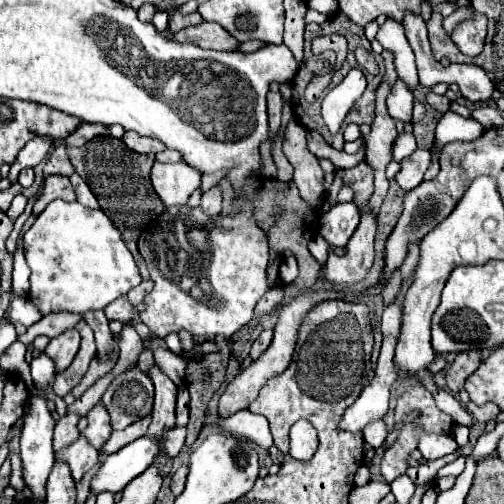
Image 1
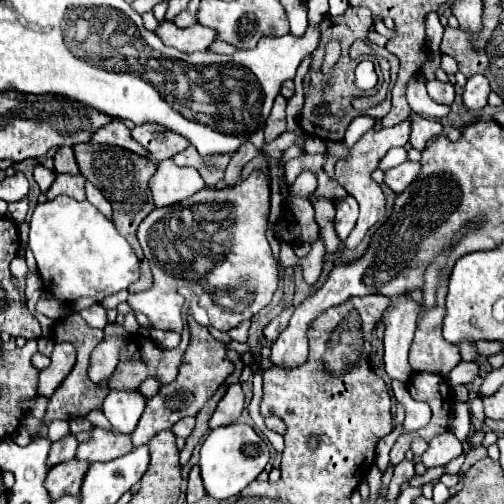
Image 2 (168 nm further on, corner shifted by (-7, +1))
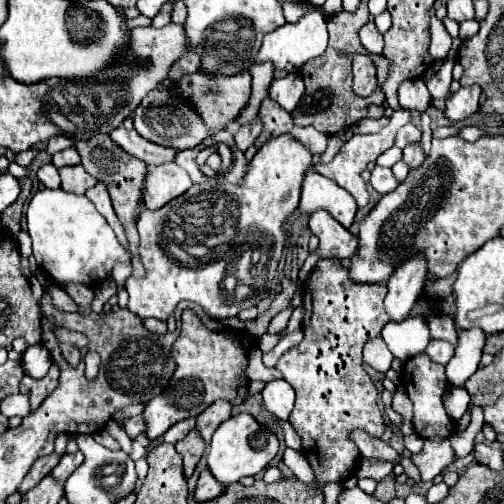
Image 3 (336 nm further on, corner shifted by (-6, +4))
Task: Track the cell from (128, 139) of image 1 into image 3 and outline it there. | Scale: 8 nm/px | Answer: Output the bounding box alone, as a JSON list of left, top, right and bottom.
[134,91,210,151]

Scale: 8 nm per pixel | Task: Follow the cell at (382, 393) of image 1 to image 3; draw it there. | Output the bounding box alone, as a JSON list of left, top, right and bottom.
[384,255,426,323]

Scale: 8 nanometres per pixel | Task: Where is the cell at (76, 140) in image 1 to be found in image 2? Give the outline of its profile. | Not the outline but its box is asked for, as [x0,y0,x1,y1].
[93,120,149,158]

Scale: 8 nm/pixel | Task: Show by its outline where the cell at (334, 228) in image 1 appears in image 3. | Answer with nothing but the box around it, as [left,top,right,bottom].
[298,169,356,229]

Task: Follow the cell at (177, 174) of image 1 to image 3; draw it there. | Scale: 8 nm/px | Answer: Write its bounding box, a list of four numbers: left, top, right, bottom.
[144,163,192,209]

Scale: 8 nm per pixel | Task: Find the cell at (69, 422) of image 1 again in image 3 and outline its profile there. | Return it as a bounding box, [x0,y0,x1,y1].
[18,453,62,493]

